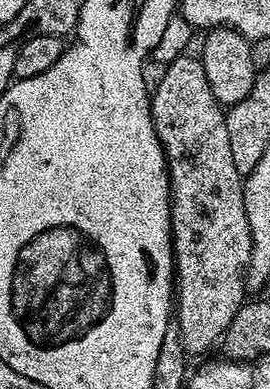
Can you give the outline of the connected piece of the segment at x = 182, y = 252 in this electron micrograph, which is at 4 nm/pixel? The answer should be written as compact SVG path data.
M183 54L177 56L171 64L165 65L162 77L158 85L153 85L150 98L150 113L154 119L154 129L158 140L162 143L162 150L166 153L166 167L170 173L170 190L172 199L170 201L170 231L174 242L174 263L176 265L176 323L180 330L180 338L184 350L191 356L198 356L206 352L214 343L225 337L232 318L241 310L248 292L244 287L244 265L250 259L251 238L248 230L248 218L244 214L244 194L242 185L244 183L243 173L236 170L236 162L232 162L232 142L228 142L228 126L226 125L226 114L223 105L212 94L208 86L208 74L204 74L204 66L197 55Z

